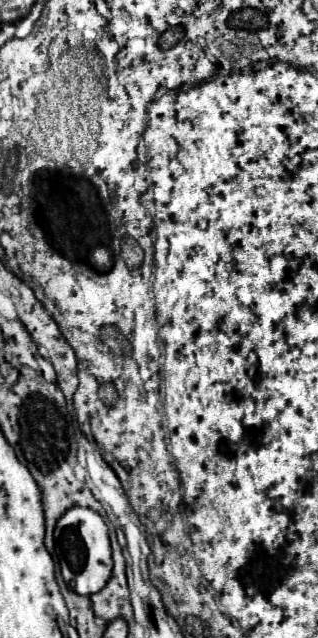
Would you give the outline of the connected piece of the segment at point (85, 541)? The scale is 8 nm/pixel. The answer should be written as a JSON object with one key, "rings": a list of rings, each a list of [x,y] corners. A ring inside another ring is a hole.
{"rings":[[[71,507],[55,527],[55,547],[59,557],[61,575],[69,589],[79,595],[93,595],[101,591],[113,573],[113,559],[111,559],[111,541],[105,521],[93,509]]]}

